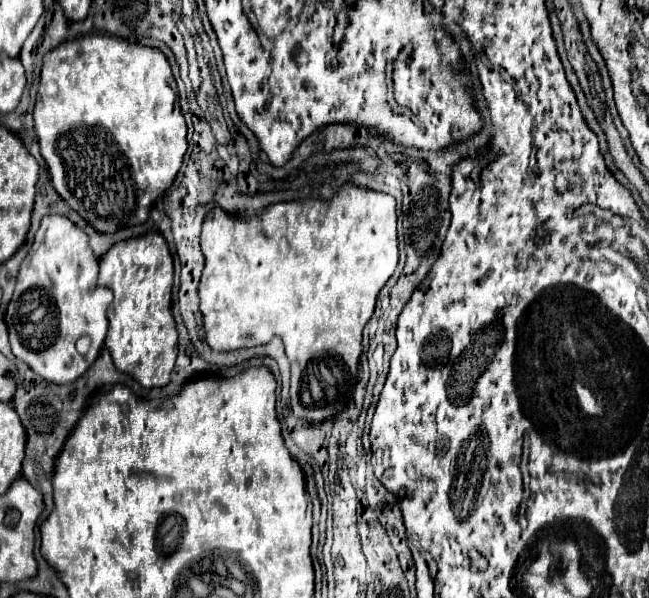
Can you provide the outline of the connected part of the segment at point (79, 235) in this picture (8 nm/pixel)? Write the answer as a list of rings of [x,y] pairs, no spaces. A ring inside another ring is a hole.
[[[63,215],[43,217],[33,247],[21,263],[5,323],[13,355],[49,383],[73,383],[101,353],[113,293],[97,283],[97,275],[99,263],[87,235]],[[81,337],[89,339],[85,353],[77,351]]]

